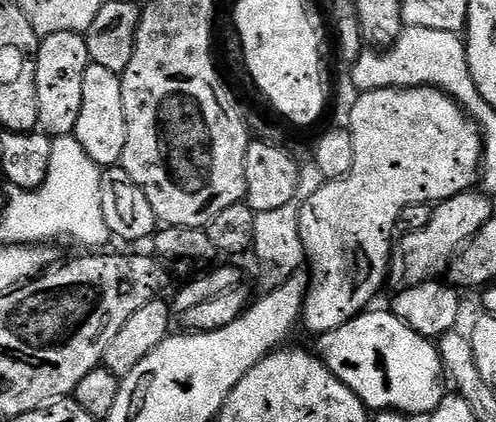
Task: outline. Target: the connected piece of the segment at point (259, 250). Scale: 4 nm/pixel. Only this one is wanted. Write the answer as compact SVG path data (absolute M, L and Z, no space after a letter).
M305 162L299 167L298 190L295 201L289 202L275 211L257 214L255 235L253 236L253 257L258 262L258 286L261 293L267 294L284 284L305 265L305 250L300 239L299 212L301 203L308 196L314 196L323 184L328 181L324 172L312 162Z

